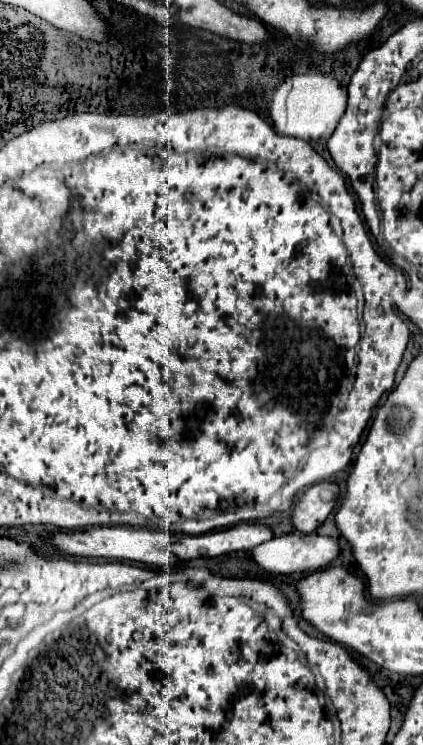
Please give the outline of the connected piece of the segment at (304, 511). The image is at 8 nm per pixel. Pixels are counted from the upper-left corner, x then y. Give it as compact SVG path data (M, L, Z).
M320 481L302 493L294 503L292 525L302 533L312 533L332 513L340 487L332 481Z

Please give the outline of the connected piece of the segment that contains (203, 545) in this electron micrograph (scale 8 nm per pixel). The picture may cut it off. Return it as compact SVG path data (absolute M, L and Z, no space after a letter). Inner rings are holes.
M240 523L228 529L204 533L204 535L182 535L172 551L178 559L196 559L196 557L216 557L232 551L248 551L256 545L272 539L274 533L268 525L262 523Z

